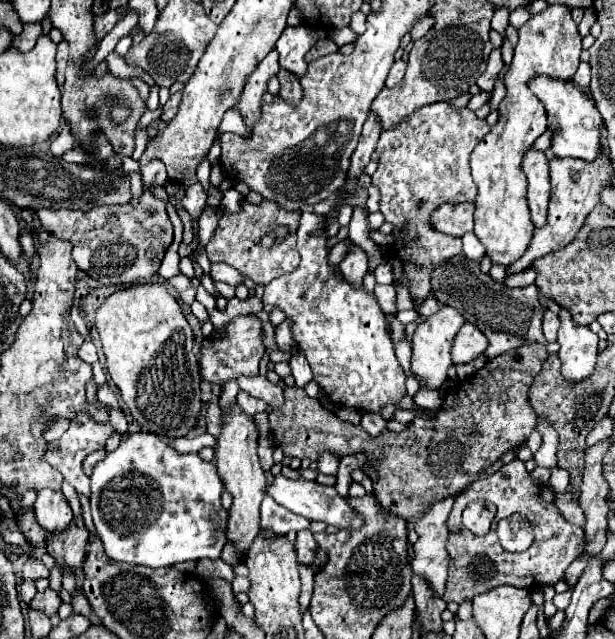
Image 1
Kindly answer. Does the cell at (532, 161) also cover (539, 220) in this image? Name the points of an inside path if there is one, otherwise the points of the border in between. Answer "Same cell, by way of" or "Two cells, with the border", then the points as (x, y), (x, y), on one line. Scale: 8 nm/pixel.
Same cell, by way of (528, 165), (533, 194), (534, 207)

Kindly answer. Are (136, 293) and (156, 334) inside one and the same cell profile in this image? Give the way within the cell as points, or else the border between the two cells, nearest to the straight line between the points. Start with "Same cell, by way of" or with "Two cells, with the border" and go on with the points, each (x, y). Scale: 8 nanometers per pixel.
Same cell, by way of (134, 339)

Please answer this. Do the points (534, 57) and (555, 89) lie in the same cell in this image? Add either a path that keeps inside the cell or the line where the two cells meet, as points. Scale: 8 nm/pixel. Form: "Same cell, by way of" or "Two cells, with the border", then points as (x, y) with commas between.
Two cells, with the border (548, 129), (545, 107), (543, 106), (543, 103), (529, 90), (529, 80), (541, 74), (546, 74), (547, 76), (558, 78), (559, 80), (569, 80)

